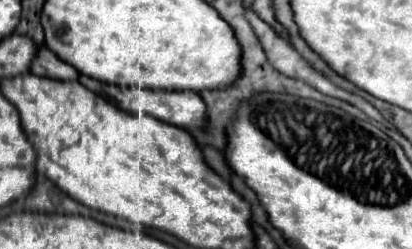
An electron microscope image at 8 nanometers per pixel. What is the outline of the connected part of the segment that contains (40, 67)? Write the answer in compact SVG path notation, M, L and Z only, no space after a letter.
M45 45L39 47L39 55L35 57L31 73L59 81L79 81L79 71L75 71L75 67L71 67L69 63L57 59L57 55L49 51Z

